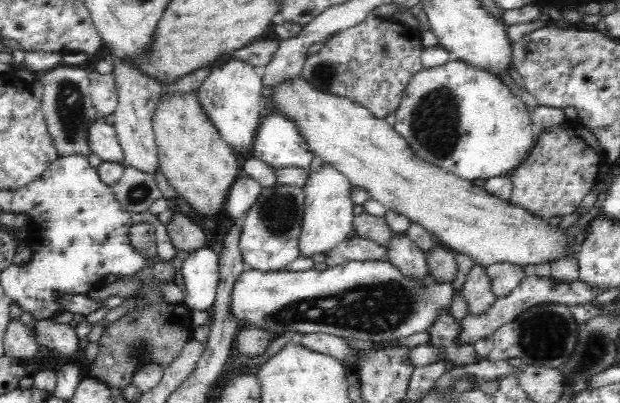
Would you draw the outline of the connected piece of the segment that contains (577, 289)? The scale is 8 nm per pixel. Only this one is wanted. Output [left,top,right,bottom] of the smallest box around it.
[453,276,601,348]

